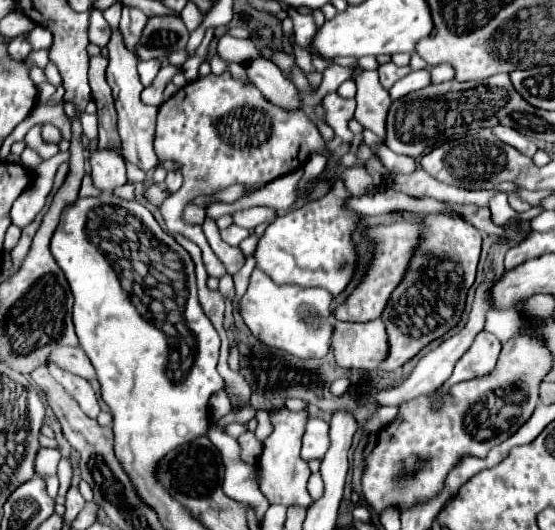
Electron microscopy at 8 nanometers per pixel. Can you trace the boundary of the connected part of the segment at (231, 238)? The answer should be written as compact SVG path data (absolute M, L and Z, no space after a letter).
M231 225L231 227L227 227L227 229L221 231L221 237L223 237L229 245L239 245L243 239L249 237L249 231L247 231L247 229L241 229L241 227L237 227L237 225Z

